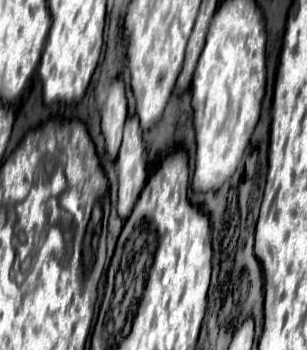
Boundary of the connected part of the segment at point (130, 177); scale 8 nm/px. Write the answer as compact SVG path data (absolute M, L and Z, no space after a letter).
M128 115L124 123L124 135L116 167L118 167L118 213L120 217L126 219L148 177L146 147L142 141L142 131L136 115Z

